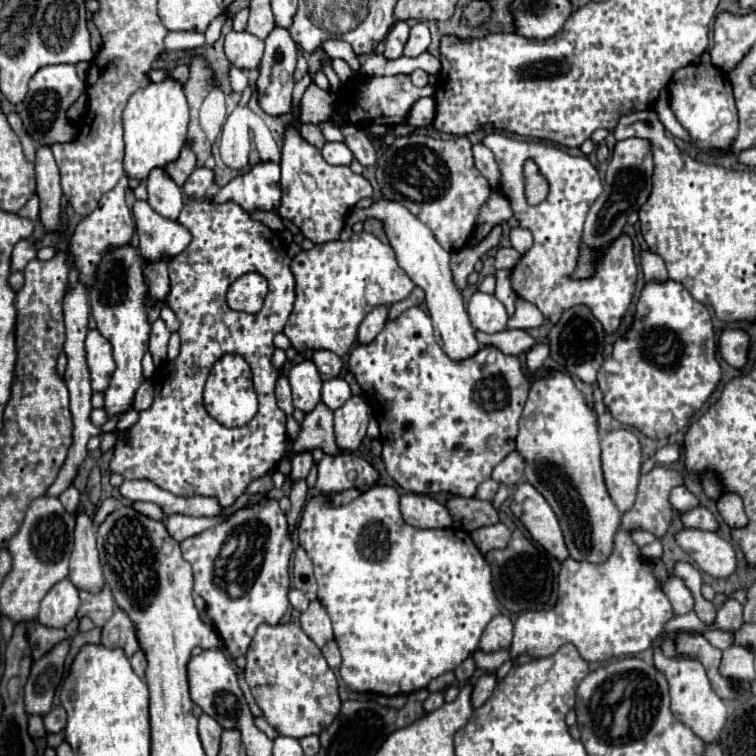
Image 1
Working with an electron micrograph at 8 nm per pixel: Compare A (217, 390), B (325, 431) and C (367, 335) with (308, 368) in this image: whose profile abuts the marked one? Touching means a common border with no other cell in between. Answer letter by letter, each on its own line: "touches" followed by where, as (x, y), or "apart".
A: apart
B: touches (313, 408)
C: apart

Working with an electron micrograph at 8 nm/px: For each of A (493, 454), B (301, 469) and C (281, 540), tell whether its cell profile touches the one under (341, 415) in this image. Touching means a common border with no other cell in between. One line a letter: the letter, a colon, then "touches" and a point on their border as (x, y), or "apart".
A: touches (368, 404)
B: apart
C: apart

